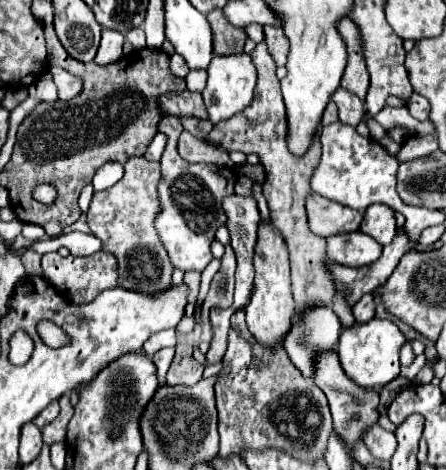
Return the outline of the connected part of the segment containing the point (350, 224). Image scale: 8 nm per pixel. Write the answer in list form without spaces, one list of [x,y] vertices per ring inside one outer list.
[[[310,194],[306,198],[306,214],[310,230],[324,238],[334,234],[354,232],[360,228],[362,222],[362,214],[358,210],[346,208],[318,194]]]

